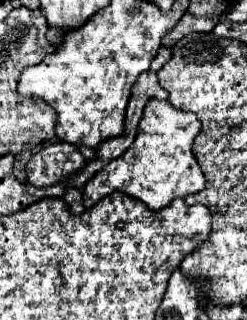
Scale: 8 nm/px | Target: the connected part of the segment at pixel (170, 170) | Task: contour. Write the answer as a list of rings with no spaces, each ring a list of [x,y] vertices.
[[[150,99],[144,107],[140,129],[130,149],[126,149],[118,159],[110,161],[84,185],[84,205],[92,207],[102,197],[120,189],[122,193],[140,199],[148,209],[158,211],[170,205],[176,197],[186,197],[202,191],[206,179],[192,153],[192,141],[198,129],[200,121],[194,113],[174,109],[168,101]]]

